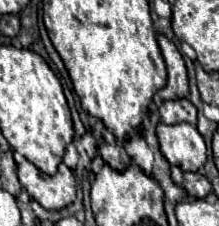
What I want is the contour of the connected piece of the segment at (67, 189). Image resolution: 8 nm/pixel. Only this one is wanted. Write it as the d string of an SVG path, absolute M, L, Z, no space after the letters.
M24 159L18 165L18 179L30 197L36 199L44 209L64 209L76 201L76 181L64 163L58 165L56 175L46 175L36 169L34 163Z

